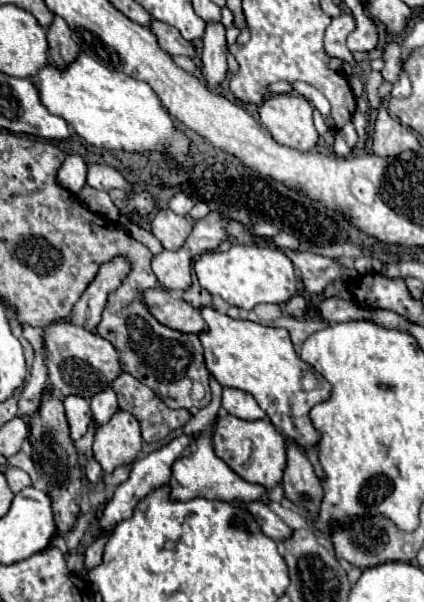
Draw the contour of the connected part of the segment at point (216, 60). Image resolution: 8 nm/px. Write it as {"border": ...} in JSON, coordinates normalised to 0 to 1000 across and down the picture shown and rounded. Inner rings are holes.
{"border":[[[488,40],[479,60],[479,90],[474,90],[474,123],[498,150],[517,146],[535,126],[535,73],[531,47],[521,40]]]}

